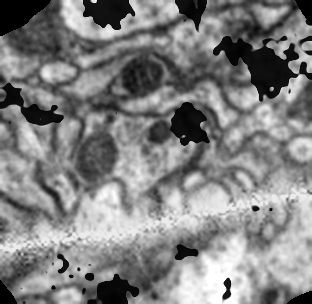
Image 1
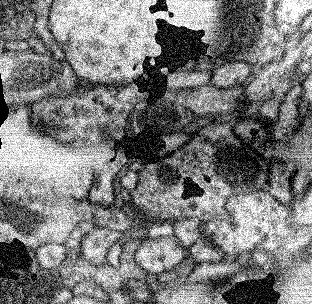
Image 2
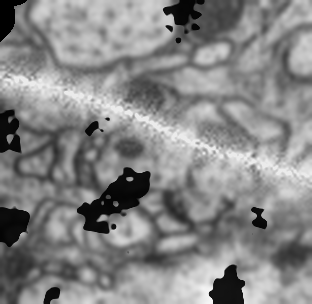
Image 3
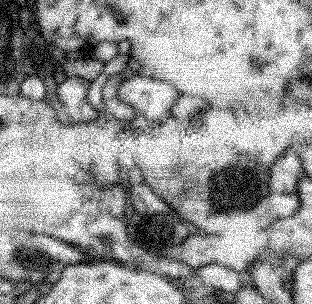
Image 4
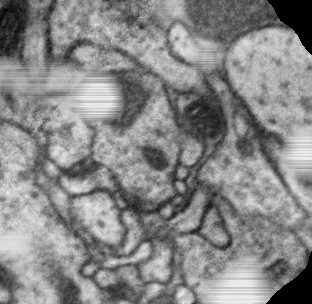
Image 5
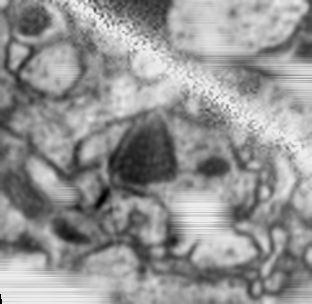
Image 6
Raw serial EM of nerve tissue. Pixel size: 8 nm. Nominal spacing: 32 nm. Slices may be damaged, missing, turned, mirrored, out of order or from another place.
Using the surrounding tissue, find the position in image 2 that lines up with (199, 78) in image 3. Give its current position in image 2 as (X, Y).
(216, 99)

